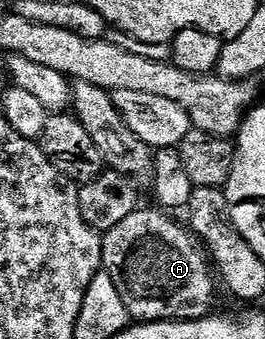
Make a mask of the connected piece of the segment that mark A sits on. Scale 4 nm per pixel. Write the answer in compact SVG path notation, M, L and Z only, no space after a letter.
M141 206L123 222L118 222L118 226L103 233L103 271L111 272L118 277L118 283L126 293L129 313L133 317L140 316L136 318L144 322L200 320L213 311L212 299L216 296L217 281L214 279L214 268L210 263L209 253L204 244L185 225L184 229L178 221L168 217L171 215L167 211L159 211L155 212L152 208Z

